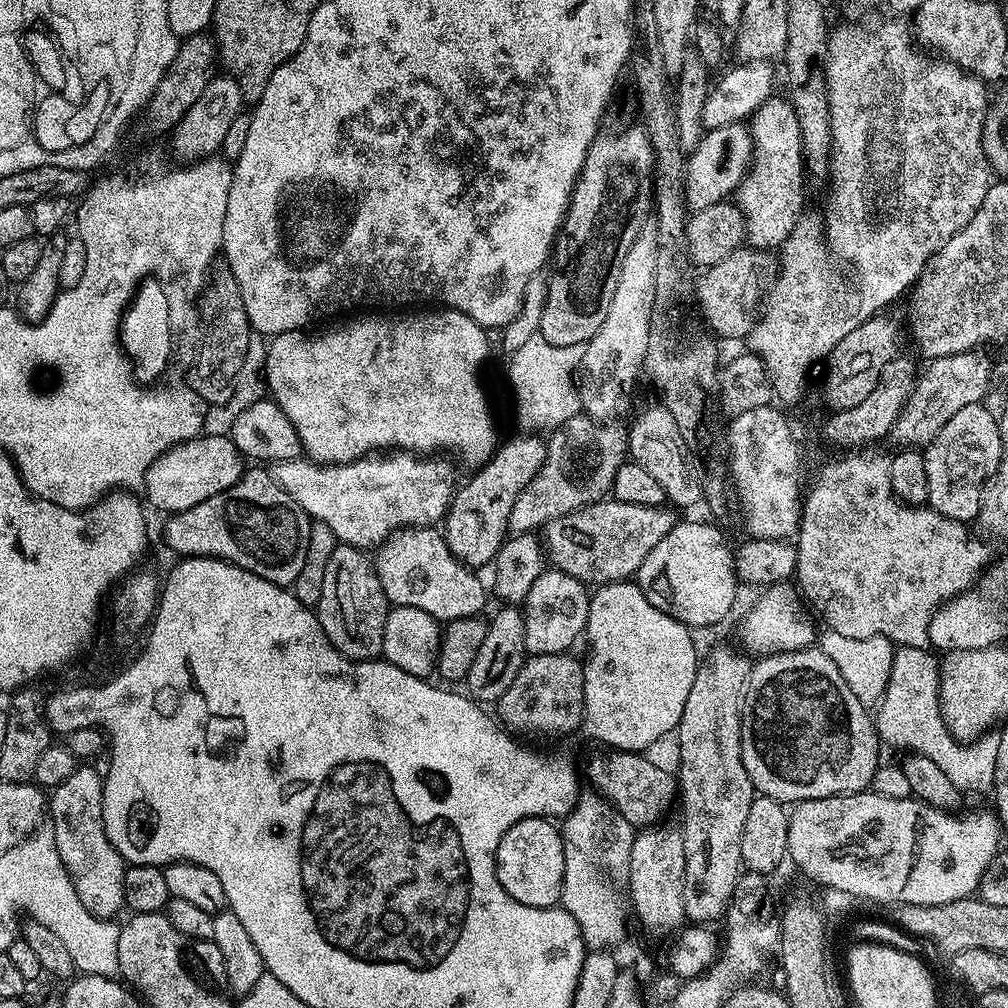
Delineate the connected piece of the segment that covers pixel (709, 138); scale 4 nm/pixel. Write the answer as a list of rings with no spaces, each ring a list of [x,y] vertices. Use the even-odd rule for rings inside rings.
[[[747,123],[727,124],[721,128],[709,128],[701,136],[698,146],[687,153],[684,165],[684,201],[692,212],[706,210],[706,206],[725,203],[739,188],[745,174],[752,167],[754,149],[752,134]]]

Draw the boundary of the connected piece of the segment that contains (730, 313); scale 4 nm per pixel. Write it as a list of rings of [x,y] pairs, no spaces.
[[[741,246],[736,248],[722,262],[718,262],[712,268],[703,273],[704,276],[696,284],[696,300],[700,303],[700,308],[704,311],[704,320],[709,329],[717,337],[725,336],[728,340],[736,340],[747,337],[748,331],[756,324],[758,313],[762,308],[762,301],[766,293],[772,286],[773,280],[776,279],[778,271],[778,260],[771,251],[763,248],[754,248],[751,246]]]

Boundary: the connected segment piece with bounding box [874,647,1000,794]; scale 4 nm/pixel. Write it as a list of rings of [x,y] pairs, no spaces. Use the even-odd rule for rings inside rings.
[[[896,648],[890,670],[890,682],[874,712],[876,732],[885,745],[893,744],[896,748],[905,748],[905,753],[930,758],[930,762],[936,763],[949,776],[950,782],[954,782],[954,786],[960,788],[961,793],[991,793],[994,766],[998,762],[999,731],[989,730],[971,742],[961,742],[949,732],[940,713],[940,665],[937,657],[932,657],[930,653],[931,651],[922,648]]]

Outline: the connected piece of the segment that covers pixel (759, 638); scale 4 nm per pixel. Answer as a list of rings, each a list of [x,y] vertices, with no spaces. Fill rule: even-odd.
[[[791,582],[767,585],[742,620],[740,638],[744,645],[759,652],[759,657],[765,657],[780,652],[796,652],[798,649],[811,647],[816,638],[811,615],[805,606],[799,589]]]

